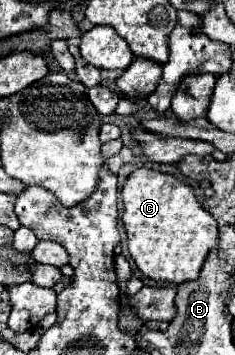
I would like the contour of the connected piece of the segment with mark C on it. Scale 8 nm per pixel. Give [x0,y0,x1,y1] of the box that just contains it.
[121,167,219,285]

